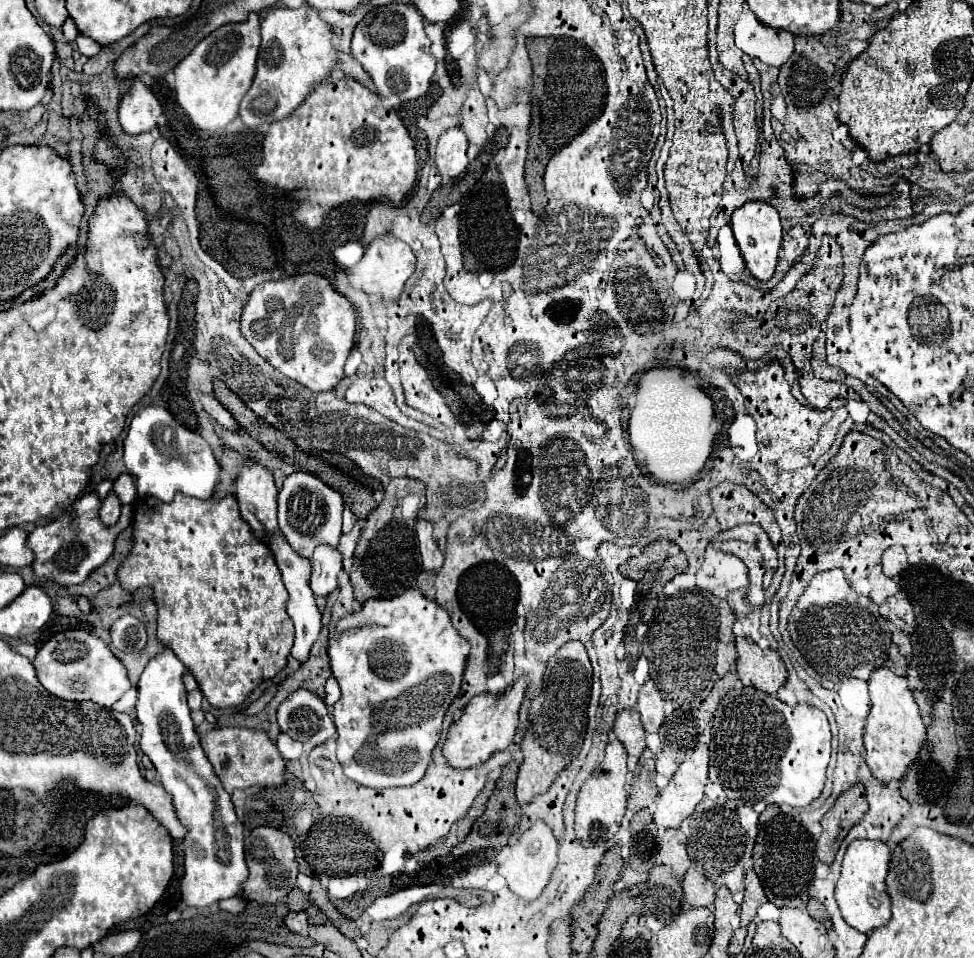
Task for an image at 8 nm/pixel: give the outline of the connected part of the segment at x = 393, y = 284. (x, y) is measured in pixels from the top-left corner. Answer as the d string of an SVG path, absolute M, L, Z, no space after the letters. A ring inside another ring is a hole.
M385 232L371 240L371 244L365 250L365 256L361 258L361 262L357 266L353 266L349 270L347 276L349 276L349 282L353 288L363 290L369 296L381 296L385 302L391 302L391 300L397 300L407 278L413 274L413 270L415 270L413 250L403 240L395 238L391 232Z

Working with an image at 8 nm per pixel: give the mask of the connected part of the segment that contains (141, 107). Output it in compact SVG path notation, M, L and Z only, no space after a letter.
M135 80L131 90L119 104L119 122L127 134L143 134L157 126L157 118L163 114L161 102L141 82Z

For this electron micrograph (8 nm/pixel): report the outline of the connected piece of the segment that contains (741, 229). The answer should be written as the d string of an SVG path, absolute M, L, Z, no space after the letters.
M749 200L745 202L741 208L737 208L731 214L731 222L729 222L735 240L739 244L741 256L747 264L747 270L757 278L757 280L771 280L775 266L777 266L777 256L779 256L779 248L781 248L781 222L779 222L779 214L777 210L763 202L763 200Z

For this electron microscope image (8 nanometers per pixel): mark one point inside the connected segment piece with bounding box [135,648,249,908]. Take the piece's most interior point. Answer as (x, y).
(215, 869)

